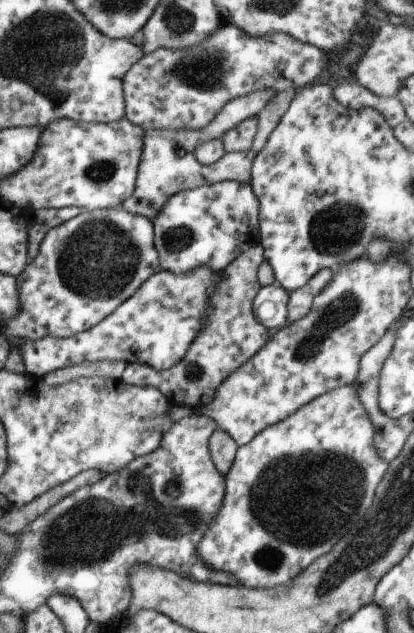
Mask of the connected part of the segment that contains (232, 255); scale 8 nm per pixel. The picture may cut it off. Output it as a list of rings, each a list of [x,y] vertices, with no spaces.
[[[234,180],[175,193],[151,219],[161,269],[179,274],[202,264],[222,272],[242,252],[259,243],[258,212],[259,201],[251,185]]]

